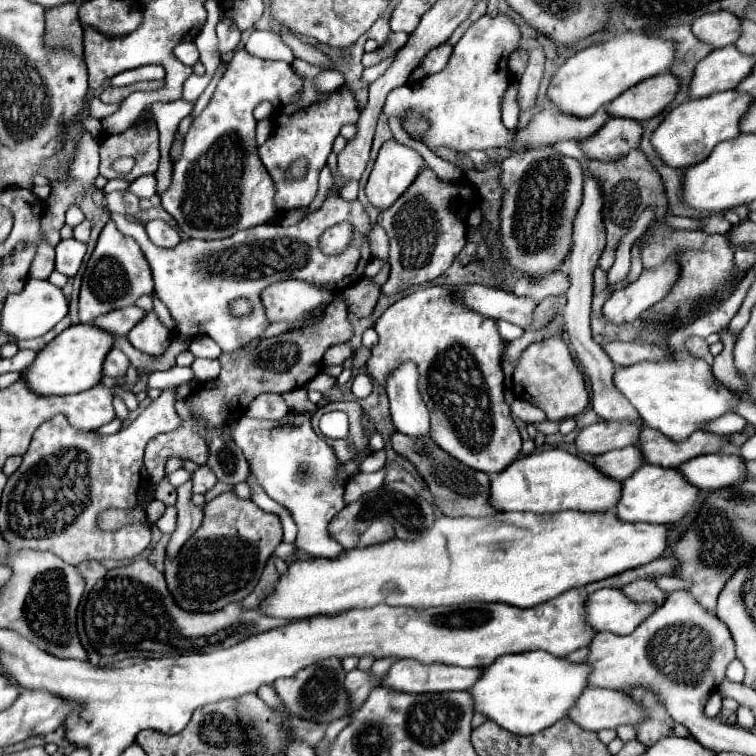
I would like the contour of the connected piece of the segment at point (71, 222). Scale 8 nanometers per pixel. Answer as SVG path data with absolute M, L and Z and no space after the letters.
M76 205L71 206L66 214L65 214L65 223L70 226L71 228L76 227L85 220L85 216L80 210L80 208Z

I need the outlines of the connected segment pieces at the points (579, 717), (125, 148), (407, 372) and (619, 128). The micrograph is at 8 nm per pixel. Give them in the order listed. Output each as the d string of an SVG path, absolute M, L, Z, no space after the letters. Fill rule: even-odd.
M587 687L577 703L569 709L567 719L587 731L615 729L617 725L635 725L645 717L645 711L631 701L623 691Z
M135 125L119 135L107 135L101 141L101 165L99 173L107 179L123 175L127 181L135 181L141 175L155 173L159 163L159 133L157 125ZM121 157L135 157L135 167L131 173L123 175L111 169L111 165Z
M413 361L399 363L385 381L389 411L399 433L417 437L429 435L429 411L419 393L419 373Z
M611 117L591 137L579 141L579 147L583 149L587 159L615 161L617 157L623 157L625 153L629 153L633 147L639 145L641 133L643 129L639 121Z

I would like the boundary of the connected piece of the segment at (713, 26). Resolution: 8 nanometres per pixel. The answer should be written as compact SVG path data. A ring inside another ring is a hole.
M705 13L691 29L699 41L709 43L713 49L723 49L739 39L741 21L733 13Z

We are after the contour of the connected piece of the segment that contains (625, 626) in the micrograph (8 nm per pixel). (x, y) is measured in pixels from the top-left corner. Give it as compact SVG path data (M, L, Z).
M599 589L585 599L585 623L595 631L629 635L655 611L655 605L637 605L619 589Z

